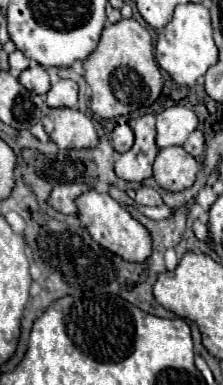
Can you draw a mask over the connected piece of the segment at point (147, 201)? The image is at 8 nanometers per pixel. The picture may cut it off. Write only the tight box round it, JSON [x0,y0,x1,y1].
[134,187,162,205]

